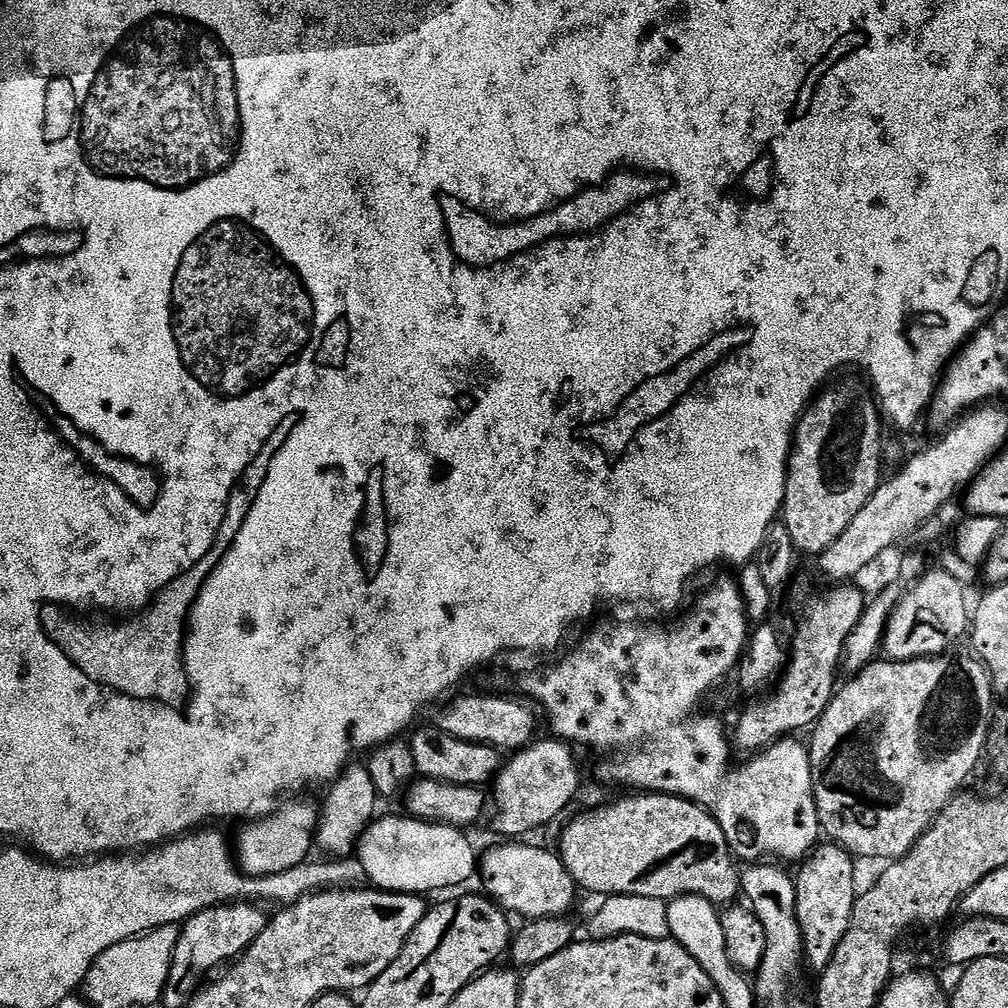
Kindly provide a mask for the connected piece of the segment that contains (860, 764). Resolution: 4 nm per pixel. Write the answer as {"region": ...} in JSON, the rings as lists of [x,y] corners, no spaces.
{"region":[[[967,654],[960,660],[956,672],[948,661],[947,655],[927,656],[925,660],[890,660],[887,658],[877,659],[867,664],[861,672],[855,673],[848,685],[841,687],[833,695],[828,708],[816,721],[815,731],[811,733],[812,744],[808,748],[808,757],[812,767],[812,789],[816,799],[816,809],[820,819],[820,827],[823,835],[831,843],[840,845],[846,851],[851,852],[853,857],[865,856],[866,858],[882,858],[889,862],[899,860],[905,856],[922,838],[922,834],[935,822],[936,816],[947,806],[958,793],[960,788],[972,776],[972,771],[980,764],[980,759],[985,759],[986,749],[990,744],[990,733],[994,723],[992,716],[992,696],[994,689],[992,678],[988,675],[988,669],[976,659],[975,655]]]}

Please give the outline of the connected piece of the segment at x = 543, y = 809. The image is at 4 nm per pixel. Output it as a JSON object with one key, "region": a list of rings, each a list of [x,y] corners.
{"region":[[[555,738],[537,739],[509,755],[503,761],[490,788],[490,800],[496,804],[492,828],[500,838],[528,838],[531,832],[552,824],[572,804],[580,792],[580,764],[576,761],[573,745]]]}

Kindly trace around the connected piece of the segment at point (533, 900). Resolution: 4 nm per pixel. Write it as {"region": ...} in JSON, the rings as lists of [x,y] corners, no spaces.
{"region":[[[496,842],[488,853],[483,853],[478,872],[484,875],[483,891],[505,912],[524,916],[525,921],[541,920],[551,916],[567,917],[578,889],[572,875],[555,851],[535,848],[532,842]]]}

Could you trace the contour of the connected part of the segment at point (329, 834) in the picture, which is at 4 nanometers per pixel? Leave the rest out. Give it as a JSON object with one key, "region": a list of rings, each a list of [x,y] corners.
{"region":[[[353,762],[349,764],[332,781],[327,792],[328,797],[324,800],[324,808],[322,804],[322,811],[318,816],[314,844],[317,849],[321,848],[328,855],[325,857],[331,858],[333,861],[346,860],[357,851],[360,835],[378,816],[378,811],[376,812],[378,793],[374,786],[374,778],[370,778],[367,763]]]}

